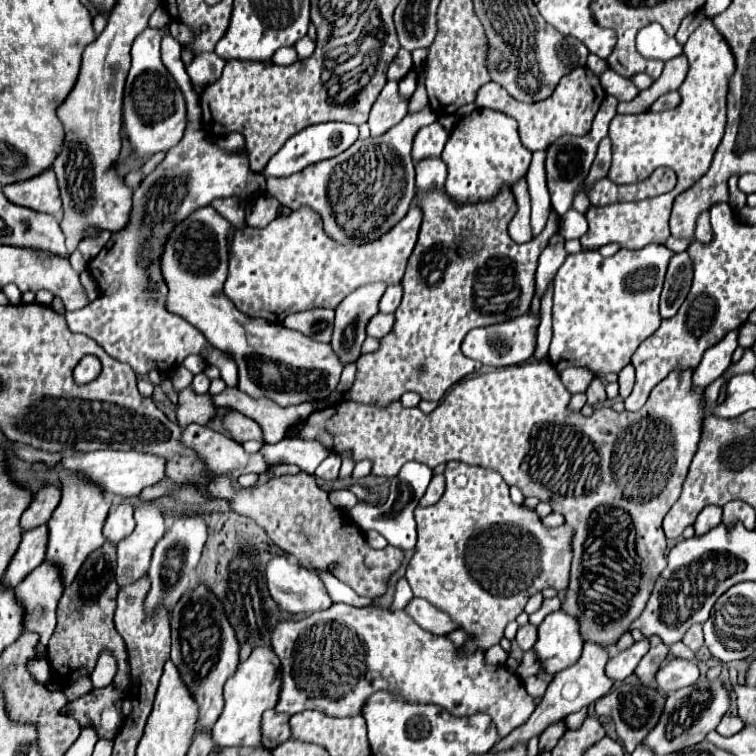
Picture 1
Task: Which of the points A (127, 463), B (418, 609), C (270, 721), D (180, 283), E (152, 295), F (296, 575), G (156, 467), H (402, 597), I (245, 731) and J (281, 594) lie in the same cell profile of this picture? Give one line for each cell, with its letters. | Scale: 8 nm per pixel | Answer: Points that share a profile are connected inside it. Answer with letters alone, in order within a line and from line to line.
A G
B
C
D
E
F J
H
I

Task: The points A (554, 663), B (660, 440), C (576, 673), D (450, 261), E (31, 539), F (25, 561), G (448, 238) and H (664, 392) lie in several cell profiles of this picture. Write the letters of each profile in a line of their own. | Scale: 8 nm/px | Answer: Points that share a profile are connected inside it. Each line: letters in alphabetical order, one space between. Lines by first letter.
A
B H
C
D G
E F

